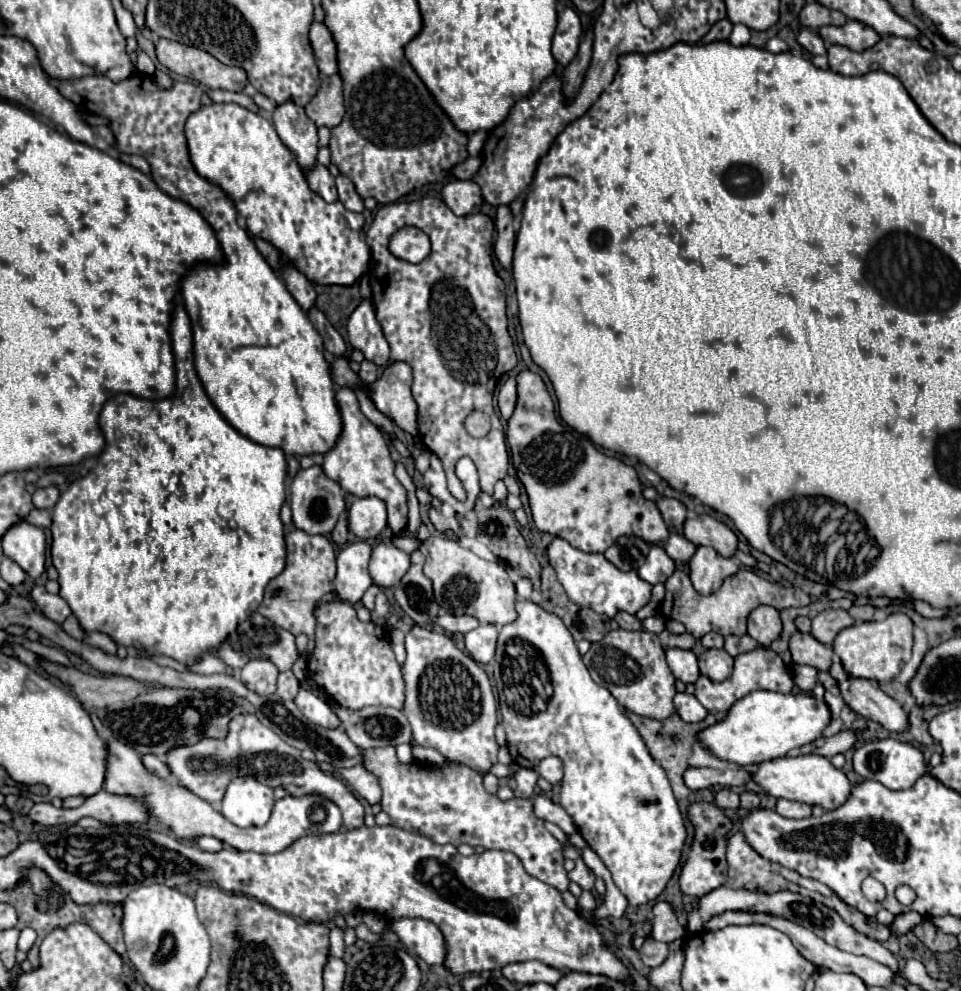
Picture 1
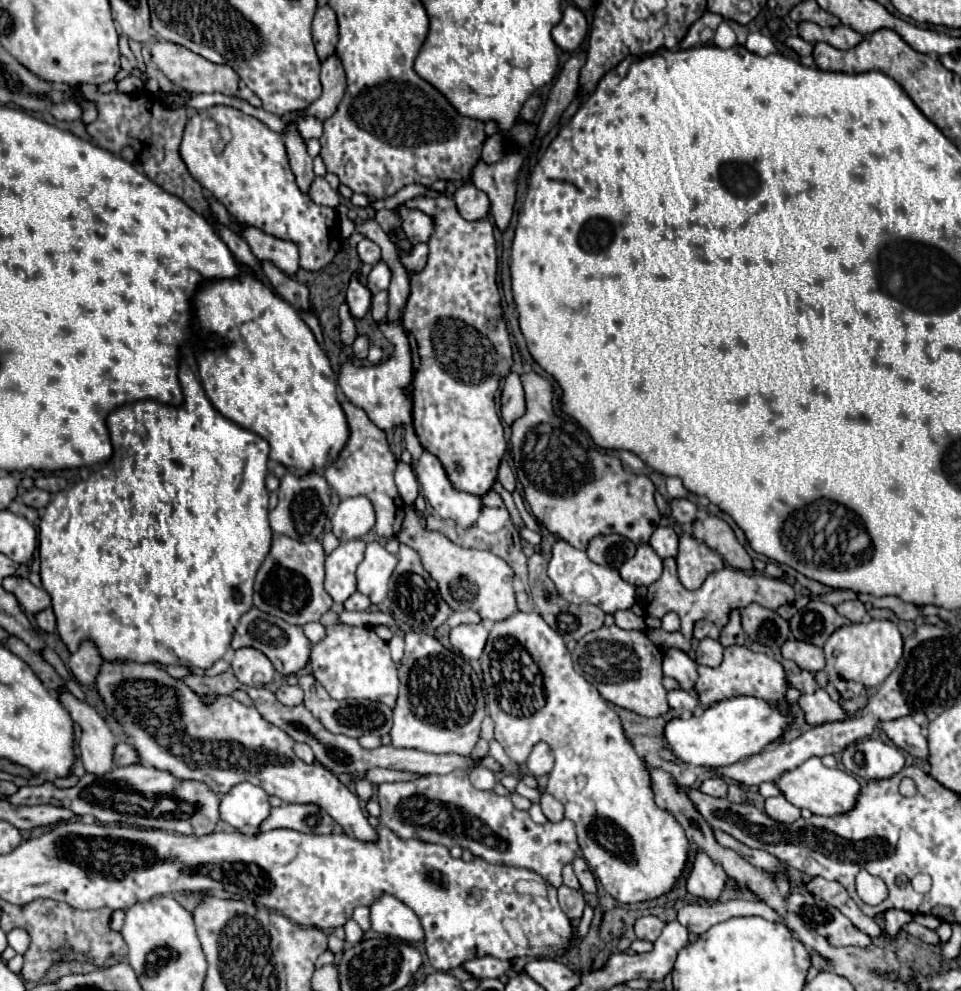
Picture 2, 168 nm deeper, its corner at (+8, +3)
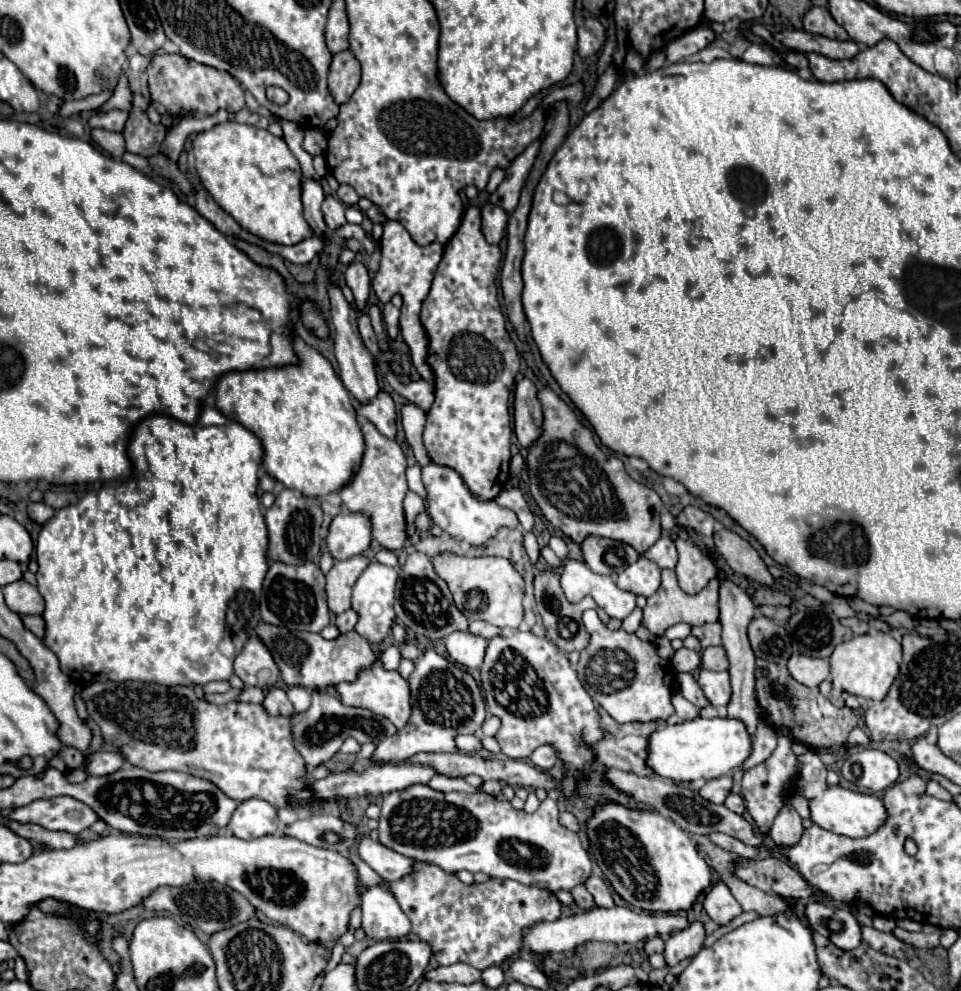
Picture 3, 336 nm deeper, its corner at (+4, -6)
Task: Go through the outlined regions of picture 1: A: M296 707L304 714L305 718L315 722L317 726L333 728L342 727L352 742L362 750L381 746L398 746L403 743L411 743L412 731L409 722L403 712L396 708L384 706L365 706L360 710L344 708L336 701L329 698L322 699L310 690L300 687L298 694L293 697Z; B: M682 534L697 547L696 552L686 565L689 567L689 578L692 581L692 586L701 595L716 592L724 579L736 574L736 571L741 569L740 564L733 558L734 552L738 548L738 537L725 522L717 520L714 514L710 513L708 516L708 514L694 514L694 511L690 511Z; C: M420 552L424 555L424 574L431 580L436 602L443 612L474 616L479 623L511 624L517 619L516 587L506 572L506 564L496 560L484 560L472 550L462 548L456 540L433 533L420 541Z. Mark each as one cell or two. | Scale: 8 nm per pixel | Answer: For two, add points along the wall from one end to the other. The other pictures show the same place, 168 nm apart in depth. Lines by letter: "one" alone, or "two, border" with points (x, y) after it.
A: two, border (327, 698), (326, 701), (341, 726)
B: two, border (696, 546), (709, 545), (724, 557), (732, 558)
C: one

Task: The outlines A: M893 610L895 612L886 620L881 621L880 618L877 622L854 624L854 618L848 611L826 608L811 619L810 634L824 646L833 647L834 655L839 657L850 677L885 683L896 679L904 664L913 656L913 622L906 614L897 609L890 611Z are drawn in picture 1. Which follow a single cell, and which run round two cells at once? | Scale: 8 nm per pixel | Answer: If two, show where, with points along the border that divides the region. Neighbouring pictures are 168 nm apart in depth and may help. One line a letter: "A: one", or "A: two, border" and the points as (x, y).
A: two, border (853, 624), (844, 627), (835, 636), (832, 642), (833, 646)

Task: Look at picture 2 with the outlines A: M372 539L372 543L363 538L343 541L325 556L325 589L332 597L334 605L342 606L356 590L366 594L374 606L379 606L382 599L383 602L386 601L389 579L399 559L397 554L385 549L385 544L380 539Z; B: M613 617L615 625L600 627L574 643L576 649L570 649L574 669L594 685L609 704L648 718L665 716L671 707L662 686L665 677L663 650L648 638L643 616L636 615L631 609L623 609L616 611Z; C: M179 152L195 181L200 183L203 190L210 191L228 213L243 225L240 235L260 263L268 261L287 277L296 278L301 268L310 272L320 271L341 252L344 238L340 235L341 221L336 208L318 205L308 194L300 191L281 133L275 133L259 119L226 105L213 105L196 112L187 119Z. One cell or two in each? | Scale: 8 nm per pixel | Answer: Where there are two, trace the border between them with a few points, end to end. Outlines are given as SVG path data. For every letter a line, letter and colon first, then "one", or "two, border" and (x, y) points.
A: two, border (367, 541), (362, 560), (355, 570), (357, 589)
B: two, border (615, 625), (621, 628), (645, 631)
C: two, border (243, 226), (255, 226), (279, 239), (291, 240), (297, 247), (300, 268)

